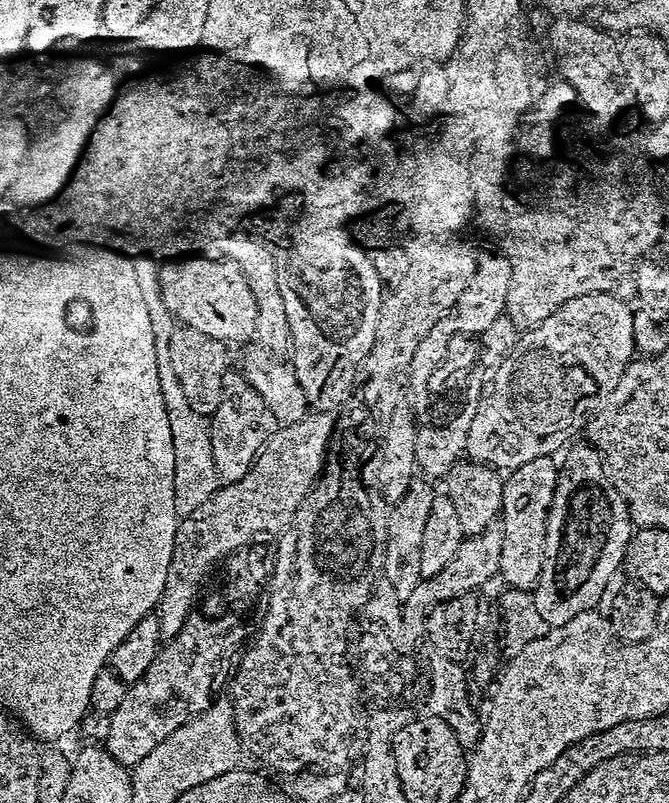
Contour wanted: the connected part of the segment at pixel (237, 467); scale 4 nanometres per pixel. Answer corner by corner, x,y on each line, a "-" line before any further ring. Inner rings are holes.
229,370
222,386
222,406
218,406
218,410
210,417
210,427
210,446
214,450
216,475
224,484
233,484
252,469
256,456
275,434
278,423
258,390
254,390
246,380
243,371

